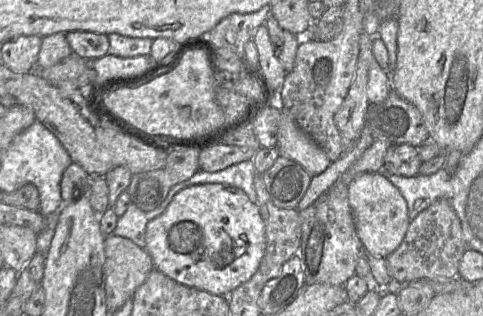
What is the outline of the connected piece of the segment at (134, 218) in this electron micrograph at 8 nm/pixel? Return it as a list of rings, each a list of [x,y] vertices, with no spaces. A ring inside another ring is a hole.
[[[184,181],[174,185],[161,205],[153,211],[145,212],[130,202],[126,212],[118,218],[117,226],[113,232],[113,235],[129,238],[140,248],[145,249],[147,224],[164,213],[174,198],[169,196],[175,188],[178,189],[178,187],[181,187],[178,191],[176,190],[173,196],[190,186],[194,186],[190,185],[190,181]]]

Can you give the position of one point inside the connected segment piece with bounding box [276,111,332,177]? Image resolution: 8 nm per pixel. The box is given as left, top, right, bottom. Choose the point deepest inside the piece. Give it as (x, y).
(293, 143)

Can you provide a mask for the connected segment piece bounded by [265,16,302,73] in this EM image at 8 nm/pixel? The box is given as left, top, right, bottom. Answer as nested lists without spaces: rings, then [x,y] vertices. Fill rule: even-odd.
[[[269,16],[266,20],[265,26],[267,27],[275,55],[281,62],[285,72],[291,72],[295,64],[297,49],[302,38],[283,29],[272,16]]]

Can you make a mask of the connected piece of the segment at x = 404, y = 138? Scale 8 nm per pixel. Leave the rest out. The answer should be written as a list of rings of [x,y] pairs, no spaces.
[[[392,89],[380,103],[369,103],[365,124],[374,140],[417,147],[430,137],[419,109]]]

